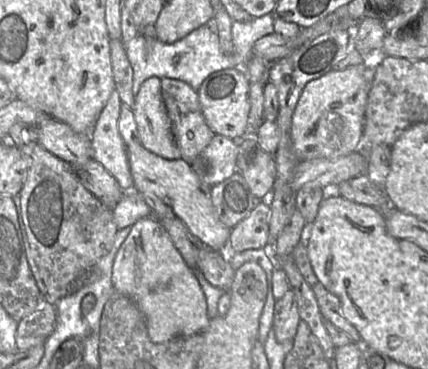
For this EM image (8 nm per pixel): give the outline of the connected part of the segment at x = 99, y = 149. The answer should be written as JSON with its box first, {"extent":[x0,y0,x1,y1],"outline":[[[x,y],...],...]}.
{"extent":[90,89,133,191],"outline":[[[114,89],[90,131],[90,141],[92,158],[117,180],[124,191],[129,191],[133,190],[133,178],[129,167],[126,145],[118,131],[121,105],[122,102],[118,92]]]}

